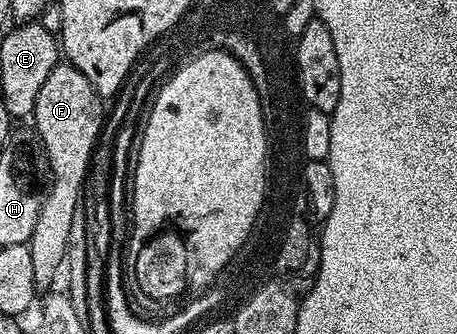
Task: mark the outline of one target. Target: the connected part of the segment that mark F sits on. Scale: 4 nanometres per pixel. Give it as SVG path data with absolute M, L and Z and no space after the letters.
M60 61L49 73L41 93L37 93L37 105L33 112L35 131L41 144L45 163L51 166L51 184L46 184L43 204L37 213L37 225L33 225L31 241L27 244L29 253L33 253L33 277L39 289L50 288L57 272L57 265L65 255L69 243L70 222L73 213L81 208L83 182L87 180L87 170L91 164L91 154L95 142L99 139L99 130L103 128L105 103L89 85L85 73L66 61Z

